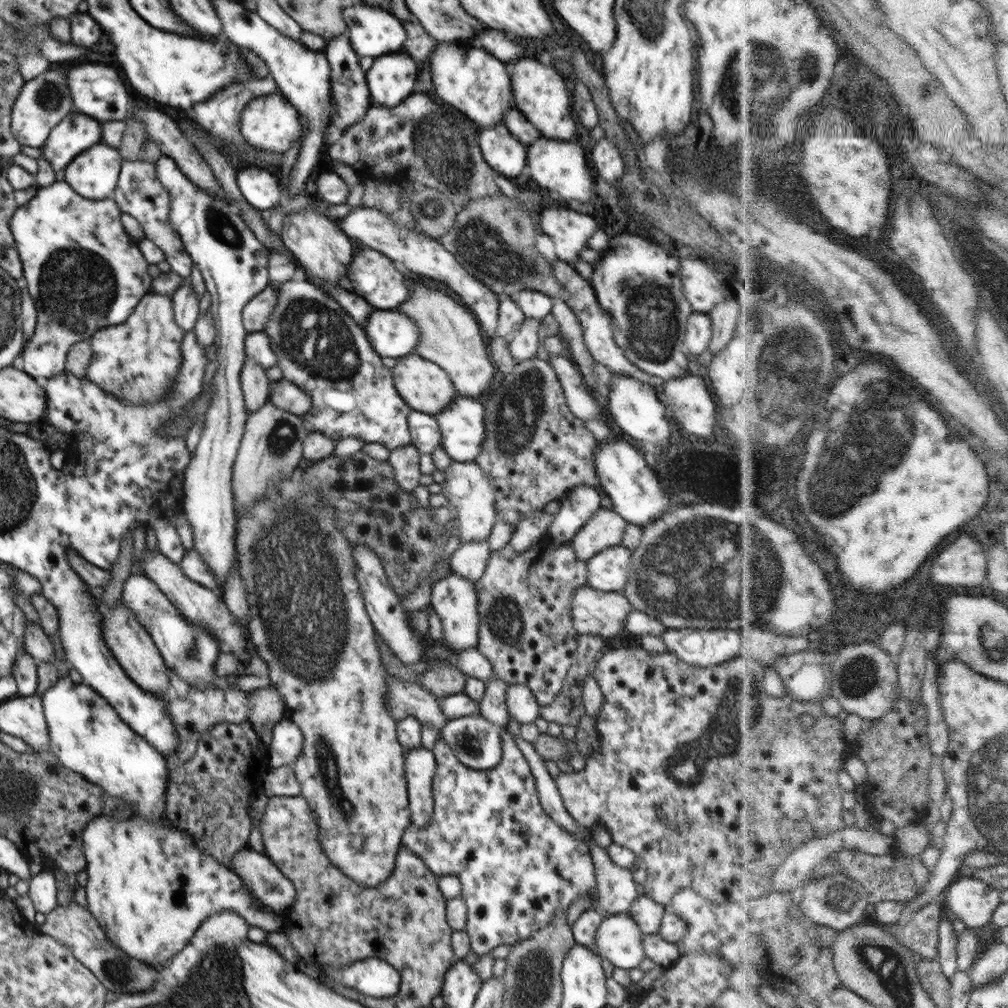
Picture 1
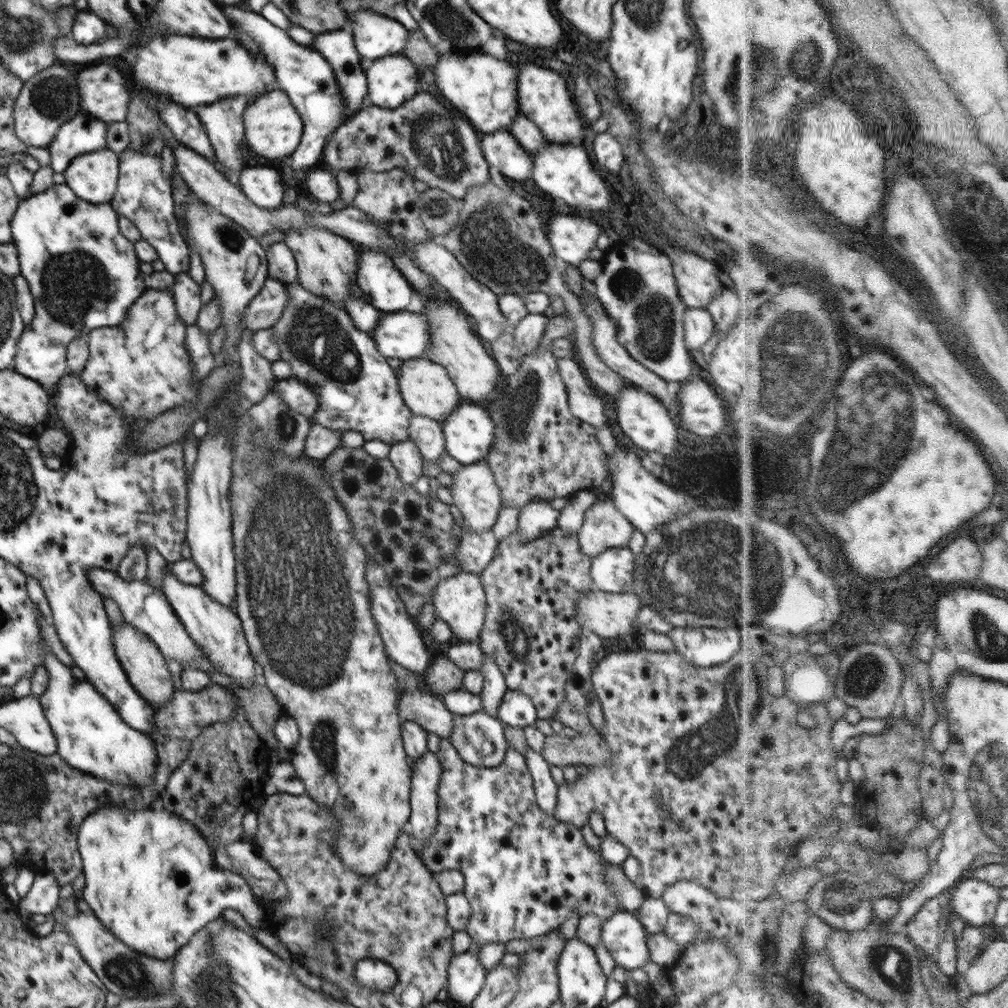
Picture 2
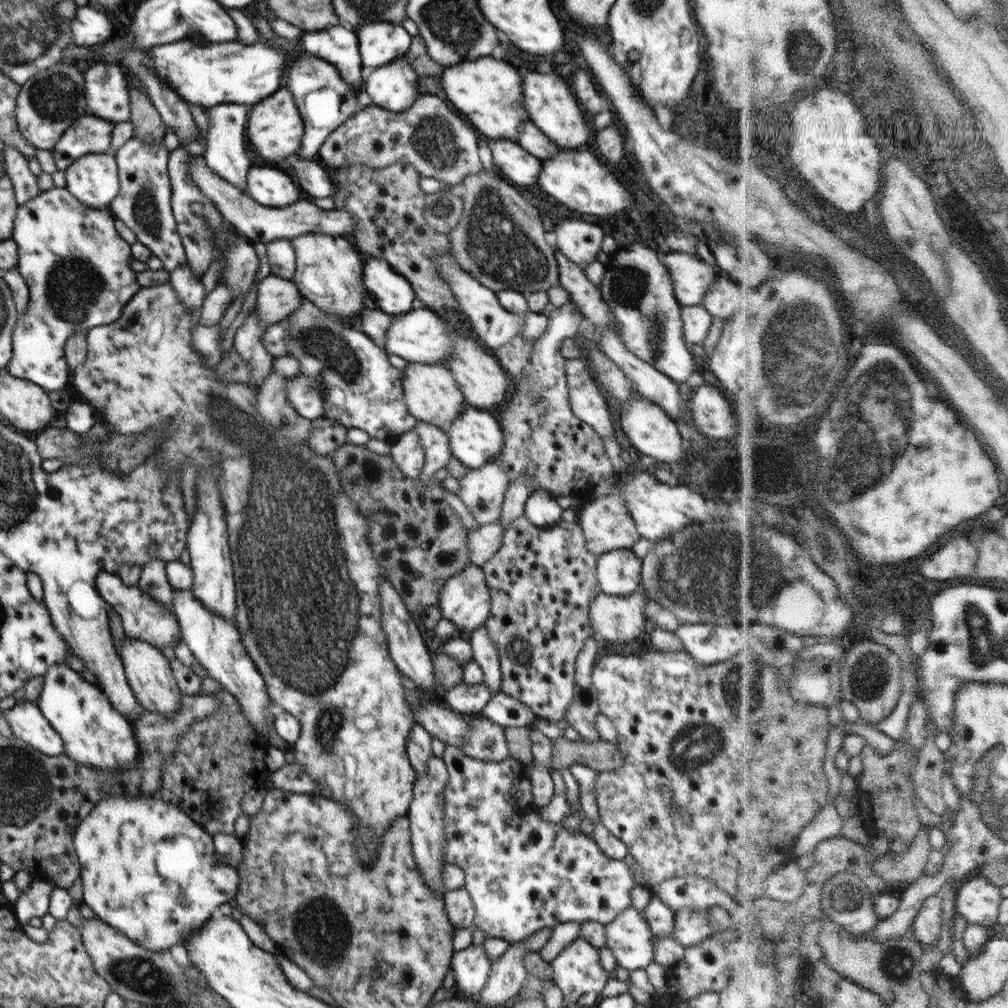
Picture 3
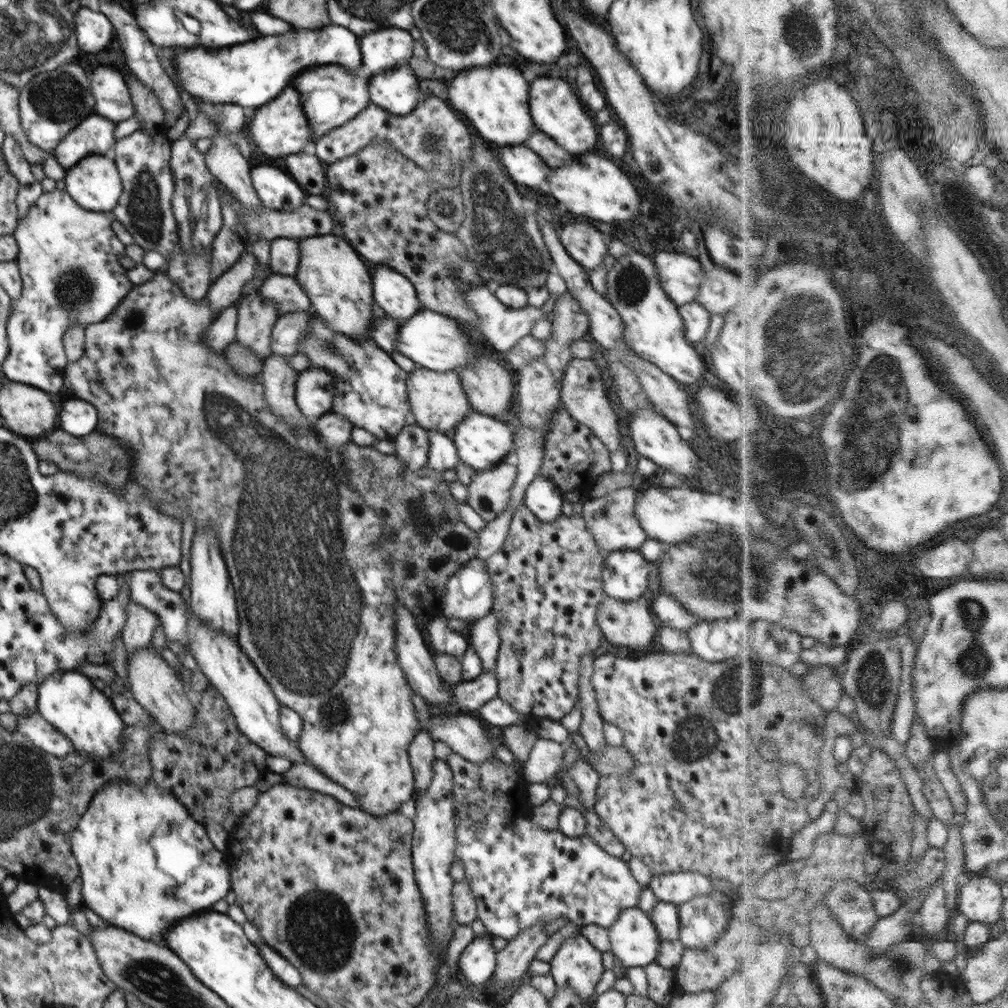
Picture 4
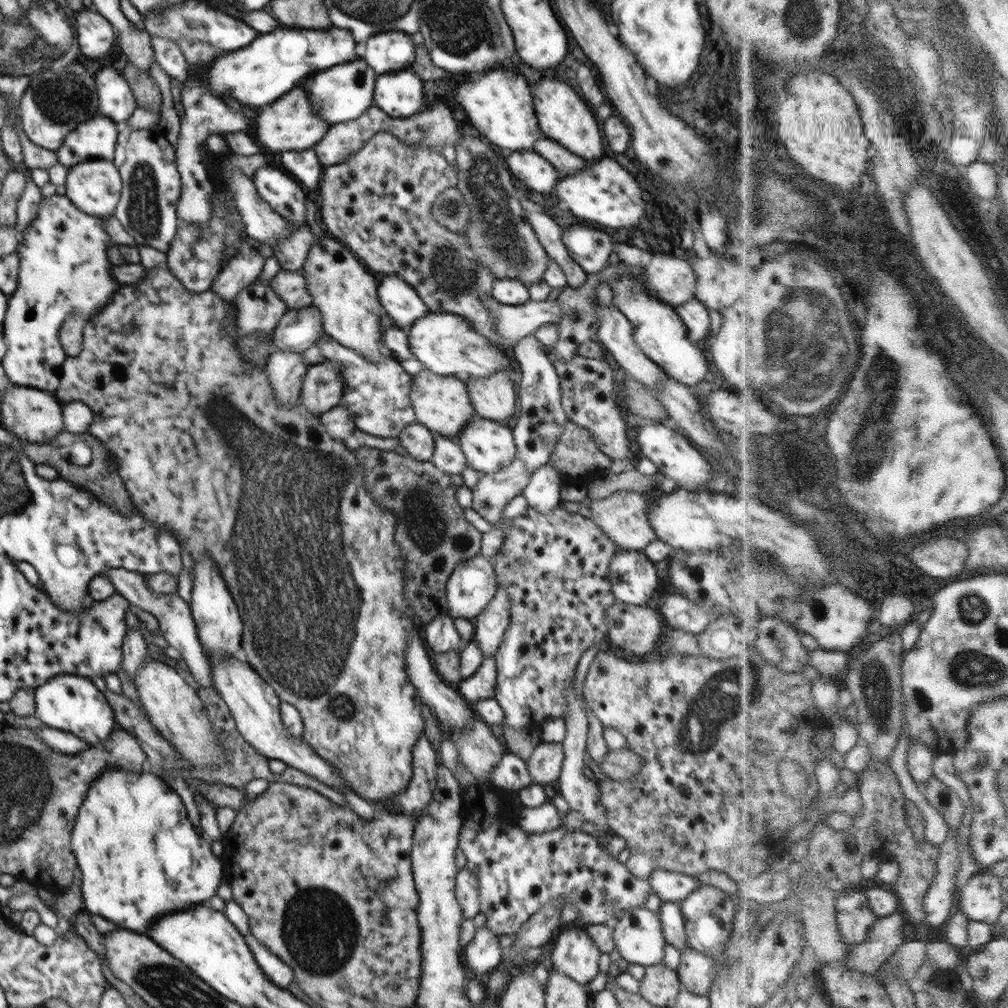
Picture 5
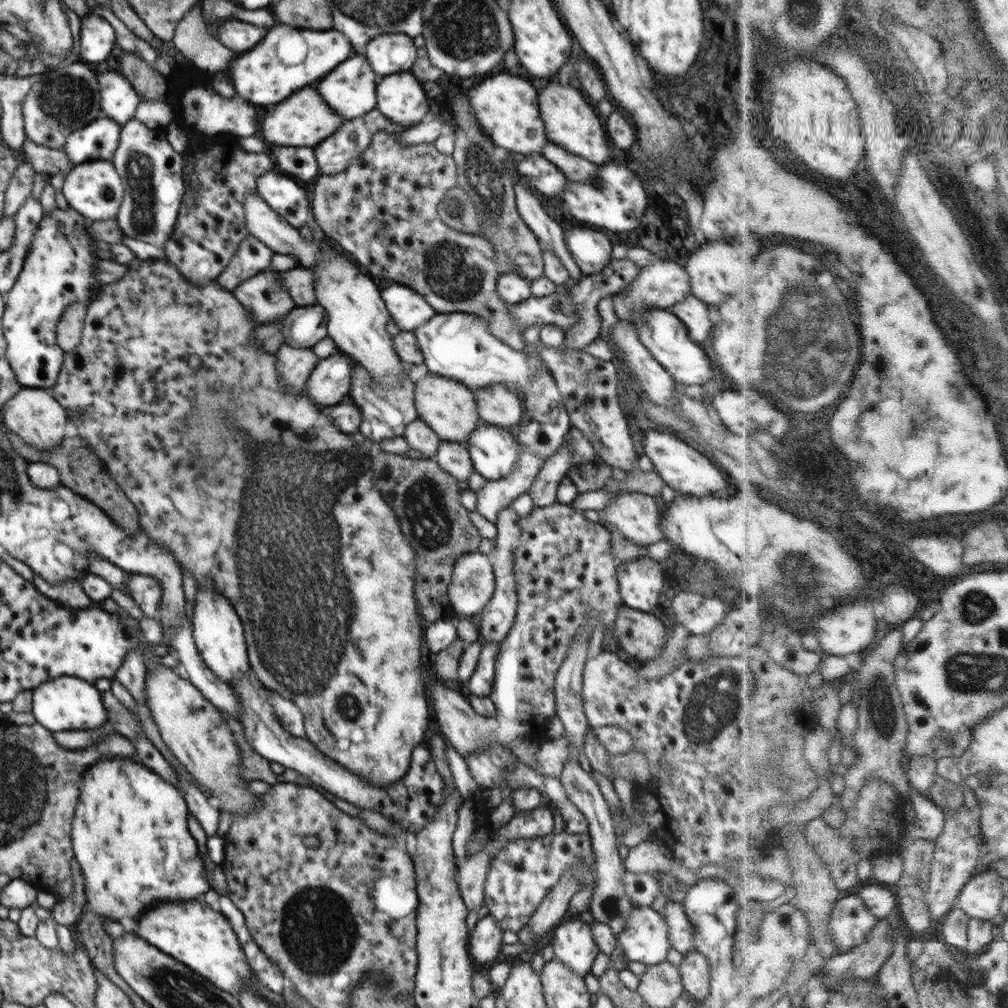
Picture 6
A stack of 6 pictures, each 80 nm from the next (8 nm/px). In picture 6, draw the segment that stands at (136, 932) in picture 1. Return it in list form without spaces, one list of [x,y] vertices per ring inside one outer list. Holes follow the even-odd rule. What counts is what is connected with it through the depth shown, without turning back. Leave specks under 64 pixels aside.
[[[106,759],[94,763],[84,774],[74,812],[71,841],[76,861],[86,880],[89,910],[130,927],[141,912],[158,902],[202,899],[204,893],[212,888],[198,844],[188,829],[190,813],[183,796],[171,783],[141,762]]]

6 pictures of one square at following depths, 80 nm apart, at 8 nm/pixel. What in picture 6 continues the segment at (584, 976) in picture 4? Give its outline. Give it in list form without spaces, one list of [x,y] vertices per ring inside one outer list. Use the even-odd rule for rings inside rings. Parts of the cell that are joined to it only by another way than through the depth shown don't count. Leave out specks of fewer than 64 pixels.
[[[583,915],[581,919],[568,916],[553,929],[552,945],[554,957],[564,966],[581,977],[591,972],[595,958],[599,955],[599,946],[594,940],[592,921]]]

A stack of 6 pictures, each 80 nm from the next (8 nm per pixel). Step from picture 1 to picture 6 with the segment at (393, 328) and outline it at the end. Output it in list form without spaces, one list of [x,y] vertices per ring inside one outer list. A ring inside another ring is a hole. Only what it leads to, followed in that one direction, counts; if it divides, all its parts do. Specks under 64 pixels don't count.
[[[446,313],[434,316],[424,326],[413,330],[422,351],[423,363],[429,372],[444,375],[464,384],[476,394],[486,386],[502,384],[511,378],[526,378],[534,374],[522,351],[514,350],[487,332],[486,320],[467,313]]]

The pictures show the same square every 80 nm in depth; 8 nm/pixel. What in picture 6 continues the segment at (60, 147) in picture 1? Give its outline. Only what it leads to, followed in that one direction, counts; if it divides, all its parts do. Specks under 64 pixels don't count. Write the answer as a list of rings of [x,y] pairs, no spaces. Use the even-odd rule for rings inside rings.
[[[104,116],[69,134],[62,149],[73,165],[108,161],[118,148],[120,131],[120,124]]]

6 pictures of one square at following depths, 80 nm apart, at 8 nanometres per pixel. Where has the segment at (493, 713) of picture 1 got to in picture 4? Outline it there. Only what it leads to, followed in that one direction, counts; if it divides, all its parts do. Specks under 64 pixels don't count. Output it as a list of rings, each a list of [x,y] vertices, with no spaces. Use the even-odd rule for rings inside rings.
[[[492,608],[486,616],[470,625],[467,631],[469,646],[481,660],[483,670],[494,674],[501,643],[497,631],[498,625],[499,620]]]

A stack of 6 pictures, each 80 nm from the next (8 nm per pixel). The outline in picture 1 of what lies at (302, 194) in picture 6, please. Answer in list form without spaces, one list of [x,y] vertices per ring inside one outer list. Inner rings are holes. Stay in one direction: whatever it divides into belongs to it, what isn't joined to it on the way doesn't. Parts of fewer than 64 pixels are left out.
[[[260,165],[236,173],[236,180],[244,198],[255,208],[267,214],[282,203],[282,184],[278,173]]]

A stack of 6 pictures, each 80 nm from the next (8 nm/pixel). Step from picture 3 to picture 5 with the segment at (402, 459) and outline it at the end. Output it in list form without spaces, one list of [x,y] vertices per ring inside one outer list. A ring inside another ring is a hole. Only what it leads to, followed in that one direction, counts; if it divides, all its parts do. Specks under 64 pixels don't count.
[[[416,422],[401,430],[399,444],[412,459],[418,462],[430,461],[433,455],[435,440],[431,430]]]

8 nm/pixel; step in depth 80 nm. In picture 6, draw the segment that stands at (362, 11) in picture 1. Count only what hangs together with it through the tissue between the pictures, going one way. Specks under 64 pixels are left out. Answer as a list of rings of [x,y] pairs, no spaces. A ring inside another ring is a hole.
[[[381,34],[370,41],[364,55],[381,78],[410,70],[417,59],[417,48],[413,37],[406,34]]]

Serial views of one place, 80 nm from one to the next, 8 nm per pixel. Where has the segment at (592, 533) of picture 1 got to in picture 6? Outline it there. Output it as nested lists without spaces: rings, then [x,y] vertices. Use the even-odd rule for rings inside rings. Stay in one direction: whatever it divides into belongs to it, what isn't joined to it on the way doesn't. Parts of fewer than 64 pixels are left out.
[[[638,491],[623,492],[614,497],[604,510],[599,509],[600,522],[620,532],[628,541],[647,547],[665,540],[659,526],[662,509],[657,496]]]

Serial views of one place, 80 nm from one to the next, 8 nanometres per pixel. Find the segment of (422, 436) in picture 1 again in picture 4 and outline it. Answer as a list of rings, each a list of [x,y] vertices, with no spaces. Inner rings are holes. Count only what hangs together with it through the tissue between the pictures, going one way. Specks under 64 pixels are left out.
[[[435,430],[427,431],[427,435],[429,440],[427,466],[436,471],[454,469],[460,462],[460,457],[450,435]]]

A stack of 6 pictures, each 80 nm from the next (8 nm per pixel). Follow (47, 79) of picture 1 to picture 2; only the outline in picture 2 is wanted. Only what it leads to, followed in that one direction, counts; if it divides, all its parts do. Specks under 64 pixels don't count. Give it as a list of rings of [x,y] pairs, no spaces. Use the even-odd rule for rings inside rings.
[[[51,66],[23,82],[13,106],[13,117],[16,136],[24,144],[47,149],[60,126],[83,114],[75,76],[76,72],[62,66]]]

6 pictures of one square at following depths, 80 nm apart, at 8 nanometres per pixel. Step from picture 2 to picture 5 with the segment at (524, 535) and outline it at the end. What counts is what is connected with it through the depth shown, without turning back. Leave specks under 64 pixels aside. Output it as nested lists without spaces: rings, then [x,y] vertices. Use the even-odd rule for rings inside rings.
[[[547,463],[531,474],[521,495],[526,498],[527,506],[540,514],[548,514],[562,505],[562,487],[556,469]]]

